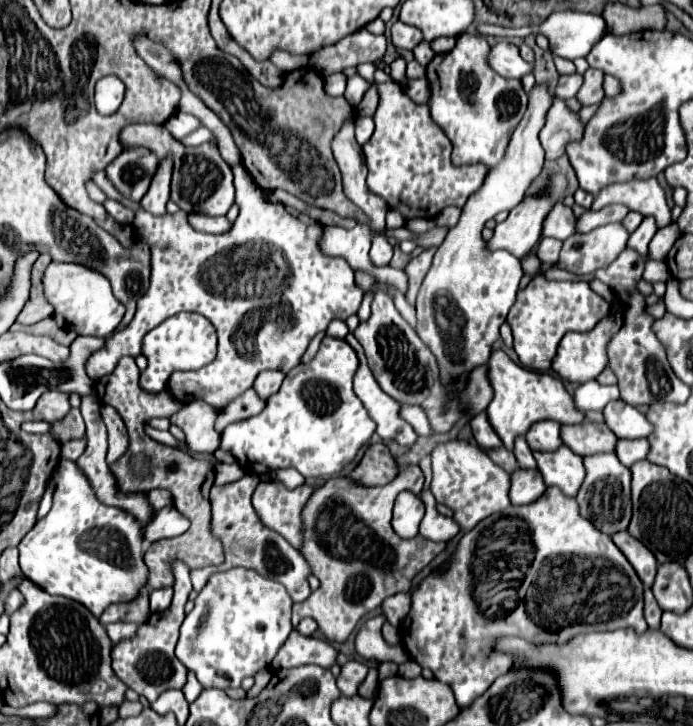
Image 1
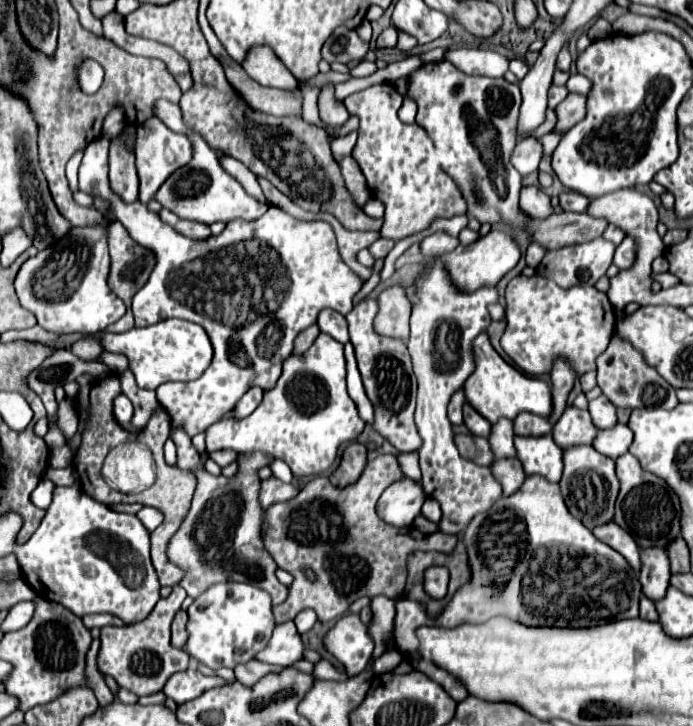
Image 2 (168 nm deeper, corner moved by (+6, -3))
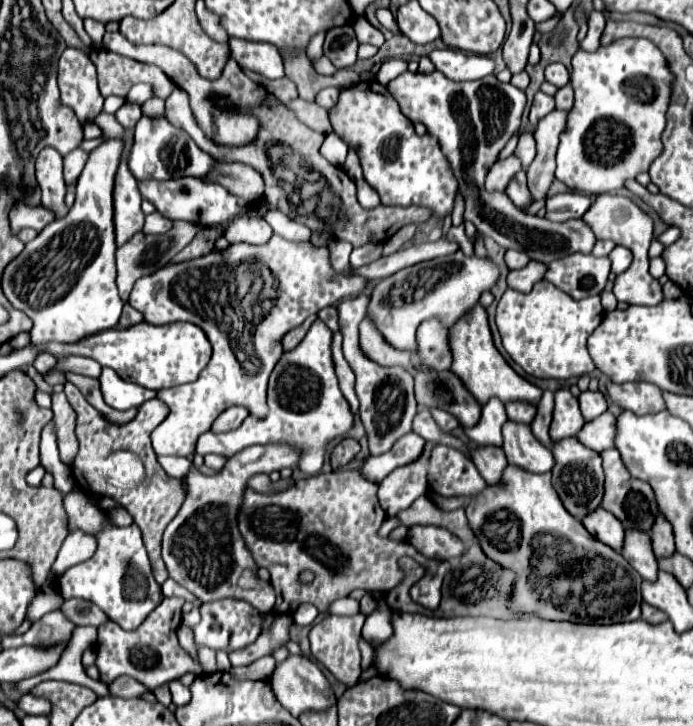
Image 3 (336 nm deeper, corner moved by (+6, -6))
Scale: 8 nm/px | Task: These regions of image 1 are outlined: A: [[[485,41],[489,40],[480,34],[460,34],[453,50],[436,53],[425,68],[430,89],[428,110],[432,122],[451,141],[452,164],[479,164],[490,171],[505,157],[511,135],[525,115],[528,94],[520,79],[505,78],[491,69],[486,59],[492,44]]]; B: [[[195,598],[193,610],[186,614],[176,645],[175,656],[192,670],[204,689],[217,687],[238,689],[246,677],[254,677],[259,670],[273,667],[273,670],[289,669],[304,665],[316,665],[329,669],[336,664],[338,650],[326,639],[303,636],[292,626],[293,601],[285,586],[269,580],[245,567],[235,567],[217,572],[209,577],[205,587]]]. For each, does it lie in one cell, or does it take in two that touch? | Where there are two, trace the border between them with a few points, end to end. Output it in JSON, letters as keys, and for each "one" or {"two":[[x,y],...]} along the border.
{"A":"one","B":{"two":[[294,629],[288,634],[277,650],[270,661],[270,666]]}}

